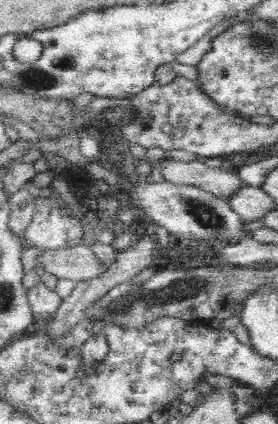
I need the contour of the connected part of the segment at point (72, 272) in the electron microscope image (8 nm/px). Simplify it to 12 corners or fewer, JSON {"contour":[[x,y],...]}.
{"contour":[[83,242],[45,249],[38,264],[77,283],[109,268]]}

